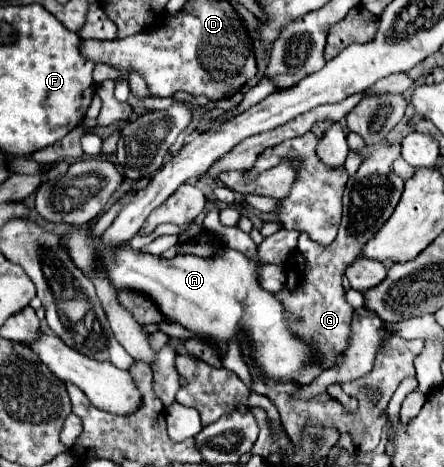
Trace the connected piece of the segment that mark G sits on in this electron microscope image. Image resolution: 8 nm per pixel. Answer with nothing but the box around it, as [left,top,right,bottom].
[278,145,404,383]

